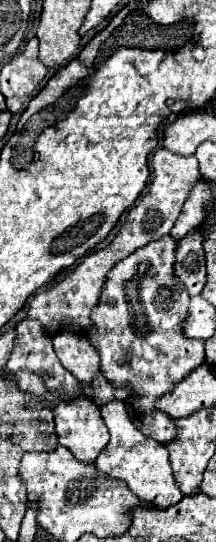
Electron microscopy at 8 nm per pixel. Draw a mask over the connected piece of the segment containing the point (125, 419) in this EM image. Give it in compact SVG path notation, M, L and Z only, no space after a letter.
M122 401L106 403L100 407L102 419L110 431L110 441L104 447L104 451L96 459L96 469L102 475L108 475L112 479L124 481L128 489L144 503L150 503L154 507L170 507L176 505L182 499L182 493L178 491L178 485L172 477L172 469L168 463L168 449L162 443L154 443L154 439L142 435L134 423L130 423L130 415L126 415L126 405Z

